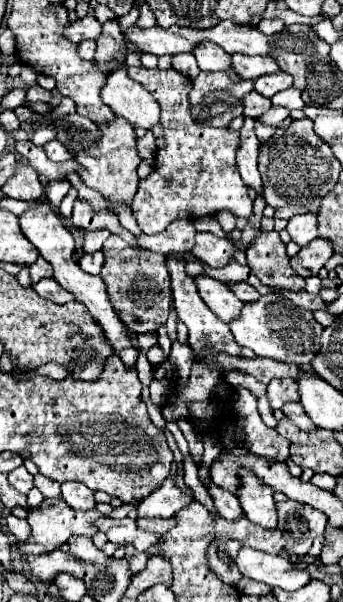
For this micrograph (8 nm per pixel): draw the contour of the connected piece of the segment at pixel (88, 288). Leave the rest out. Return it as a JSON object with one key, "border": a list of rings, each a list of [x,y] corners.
{"border":[[[40,204],[36,208],[30,208],[26,212],[20,214],[20,228],[24,232],[24,236],[38,248],[40,256],[52,264],[54,268],[54,280],[68,292],[74,294],[74,298],[78,302],[82,302],[84,306],[88,306],[90,314],[96,318],[96,322],[104,328],[112,348],[116,354],[120,354],[120,358],[124,358],[126,366],[134,366],[138,352],[132,350],[132,342],[128,342],[128,334],[126,334],[126,326],[120,322],[120,318],[116,318],[116,310],[112,310],[112,302],[108,302],[108,294],[106,294],[106,286],[102,282],[100,276],[92,276],[92,274],[84,274],[84,270],[80,270],[80,266],[74,262],[72,254],[74,254],[74,236],[70,234],[70,230],[64,226],[60,214],[50,206],[50,204]]]}

